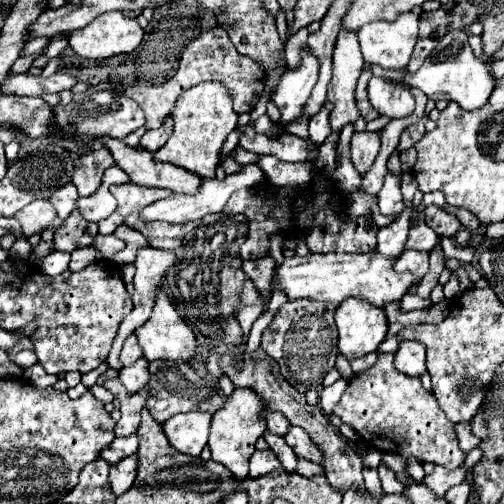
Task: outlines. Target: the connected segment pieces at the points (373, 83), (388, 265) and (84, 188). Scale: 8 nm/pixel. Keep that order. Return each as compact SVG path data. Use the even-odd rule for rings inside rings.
M372 77L368 83L368 97L372 107L390 119L408 117L414 111L414 95L408 87L390 83L382 77Z
M312 253L306 257L290 257L274 271L272 289L282 291L288 301L312 299L320 303L340 305L348 297L370 301L370 305L384 307L386 303L400 301L412 285L410 273L396 273L390 257L382 253Z
M94 141L94 147L90 153L80 155L74 159L74 171L72 171L72 183L78 189L80 197L92 195L102 181L102 173L114 165L112 153L108 153L108 147L104 143Z

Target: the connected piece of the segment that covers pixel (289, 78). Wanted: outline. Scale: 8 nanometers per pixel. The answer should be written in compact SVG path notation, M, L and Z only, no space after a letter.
M308 49L302 51L302 65L296 71L286 71L282 77L276 93L272 95L272 101L280 109L282 117L278 121L280 127L286 127L294 119L300 117L302 107L306 105L310 91L318 79L318 61L308 53Z

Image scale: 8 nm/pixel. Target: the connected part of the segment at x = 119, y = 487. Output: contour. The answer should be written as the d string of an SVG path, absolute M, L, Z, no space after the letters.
M136 455L124 457L124 461L120 461L120 463L116 463L116 465L110 467L108 481L110 481L112 493L116 497L122 495L122 493L126 493L126 489L132 485L132 481L136 479L136 467L138 467Z

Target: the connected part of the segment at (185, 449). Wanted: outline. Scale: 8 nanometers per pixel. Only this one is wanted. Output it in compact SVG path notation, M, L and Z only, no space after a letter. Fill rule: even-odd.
M192 411L192 413L180 413L168 419L162 429L178 453L200 457L208 441L210 421L212 421L210 413Z

